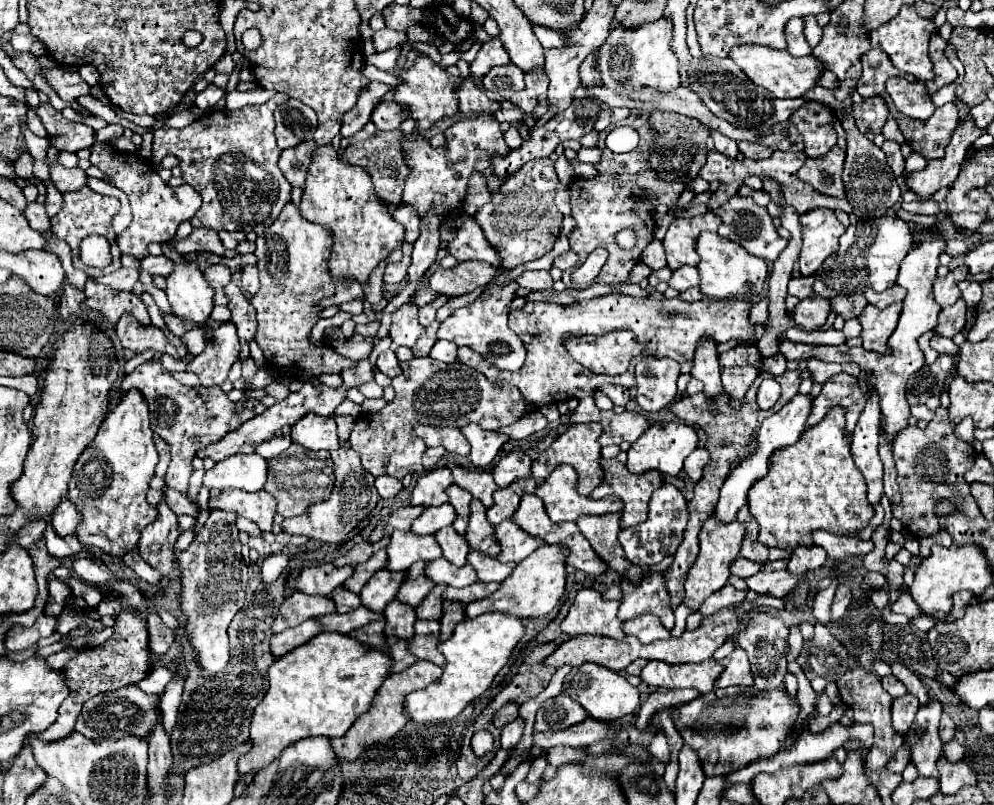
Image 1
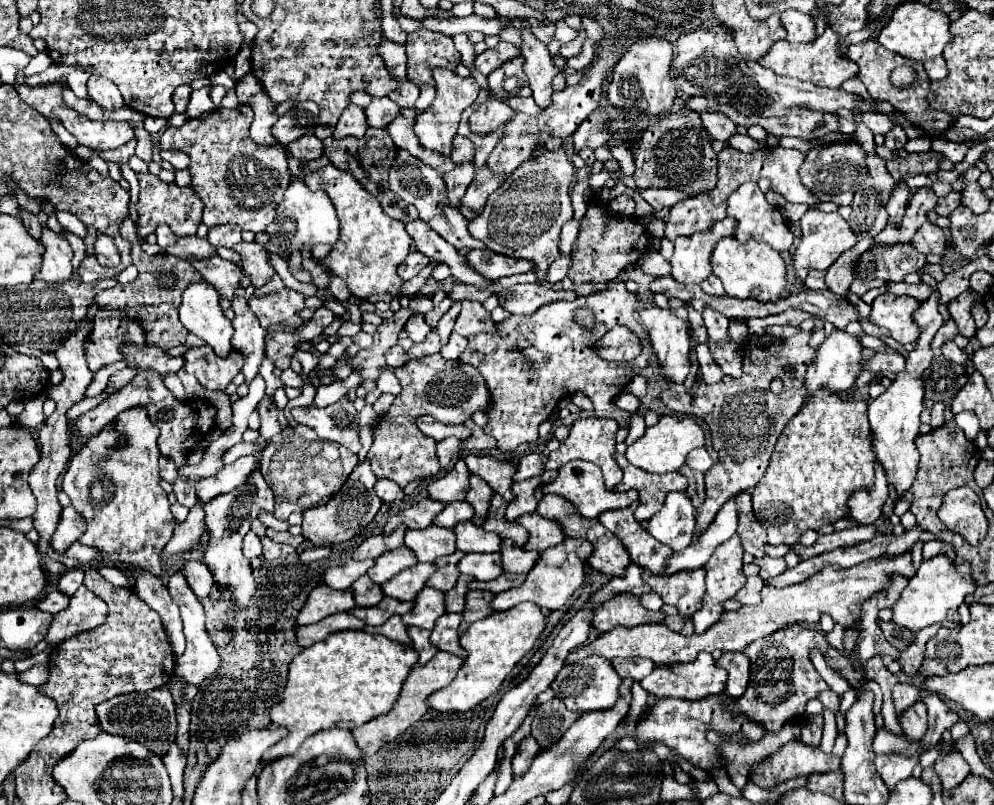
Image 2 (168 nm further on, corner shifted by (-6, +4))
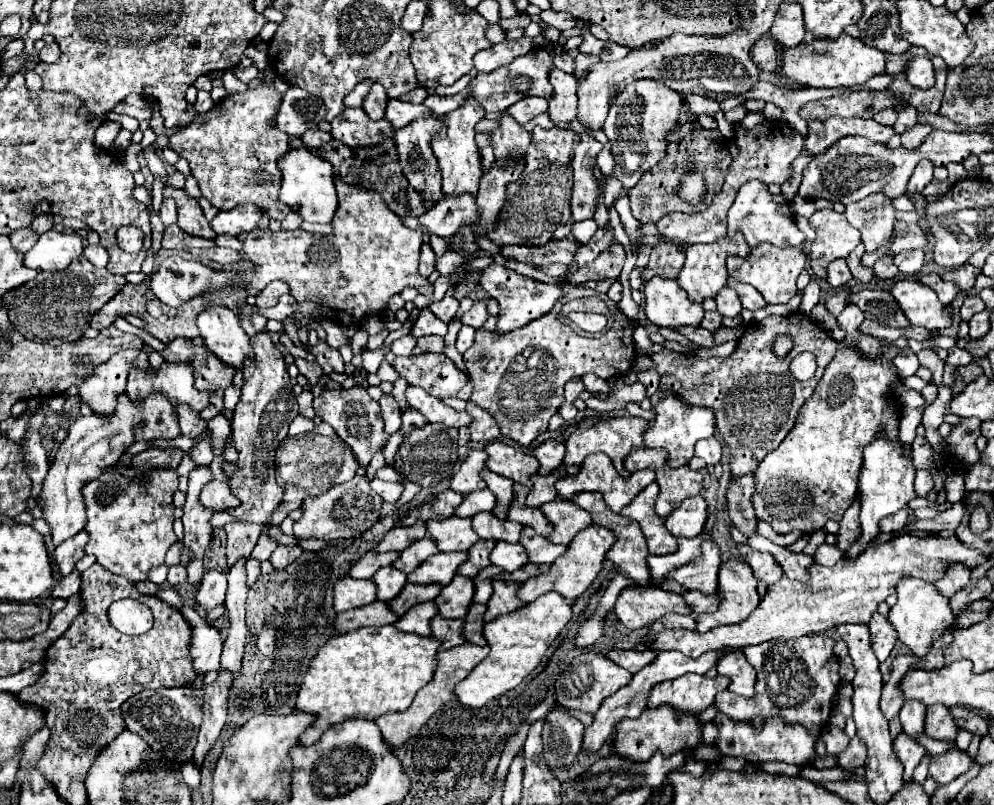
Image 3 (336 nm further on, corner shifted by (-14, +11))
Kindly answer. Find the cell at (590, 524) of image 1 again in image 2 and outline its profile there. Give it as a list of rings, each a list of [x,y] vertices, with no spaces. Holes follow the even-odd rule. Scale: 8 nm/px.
[[[635,505],[617,511],[605,511],[597,517],[597,521],[607,527],[631,555],[631,561],[649,569],[655,575],[663,575],[667,569],[667,559],[673,555],[669,547],[661,547],[659,541],[651,539],[647,531],[633,517]]]

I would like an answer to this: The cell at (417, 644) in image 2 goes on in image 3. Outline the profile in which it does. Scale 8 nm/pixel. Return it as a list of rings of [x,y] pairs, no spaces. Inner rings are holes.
[[[435,616],[431,622],[431,628],[433,628],[433,638],[437,638],[441,642],[441,650],[449,650],[449,648],[465,644],[463,620]]]

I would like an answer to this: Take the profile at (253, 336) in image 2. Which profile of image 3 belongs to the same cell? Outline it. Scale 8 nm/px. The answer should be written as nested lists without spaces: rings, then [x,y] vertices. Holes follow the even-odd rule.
[[[265,330],[259,332],[255,338],[251,338],[251,345],[255,352],[255,360],[247,364],[247,368],[243,368],[245,384],[231,422],[231,438],[239,452],[239,458],[237,472],[229,480],[231,492],[241,500],[241,506],[227,512],[245,522],[263,524],[271,516],[275,504],[279,504],[279,500],[283,498],[283,486],[279,486],[275,480],[275,450],[287,438],[289,424],[299,414],[299,408],[289,384],[283,354],[275,348],[269,334]]]

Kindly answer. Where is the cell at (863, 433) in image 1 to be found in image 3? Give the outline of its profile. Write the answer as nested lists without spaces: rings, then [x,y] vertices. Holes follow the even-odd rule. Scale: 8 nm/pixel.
[[[855,500],[851,508],[845,512],[843,520],[839,522],[839,532],[837,532],[837,548],[845,552],[853,540],[859,536],[859,502]]]

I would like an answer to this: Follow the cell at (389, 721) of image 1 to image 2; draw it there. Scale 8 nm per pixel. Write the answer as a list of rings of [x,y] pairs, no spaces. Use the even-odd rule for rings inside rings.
[[[439,651],[427,665],[411,667],[411,671],[409,671],[409,675],[407,675],[407,679],[403,683],[401,695],[395,701],[393,709],[387,715],[379,715],[379,719],[371,719],[371,721],[363,723],[363,727],[357,727],[355,731],[351,731],[351,735],[353,735],[355,743],[357,743],[357,747],[363,751],[363,755],[365,757],[375,755],[385,743],[393,741],[397,735],[401,735],[405,729],[409,729],[413,723],[417,723],[429,711],[429,707],[425,703],[427,695],[431,695],[433,691],[443,689],[447,683],[451,683],[451,679],[455,679],[457,669],[461,667],[461,663],[463,661],[459,657],[455,657],[451,653],[441,653]]]

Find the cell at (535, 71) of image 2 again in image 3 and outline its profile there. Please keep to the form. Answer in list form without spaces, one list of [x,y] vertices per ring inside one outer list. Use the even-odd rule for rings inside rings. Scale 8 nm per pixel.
[[[553,68],[551,70],[551,84],[555,88],[555,94],[549,100],[549,118],[555,126],[567,130],[571,120],[575,120],[577,78]]]

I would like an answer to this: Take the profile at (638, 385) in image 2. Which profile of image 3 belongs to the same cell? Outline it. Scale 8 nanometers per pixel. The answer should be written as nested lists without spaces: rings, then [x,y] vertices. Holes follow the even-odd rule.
[[[795,312],[789,316],[771,314],[749,324],[737,340],[735,350],[725,358],[711,356],[703,360],[697,354],[687,358],[685,354],[671,350],[661,350],[651,358],[655,362],[655,370],[661,374],[661,392],[685,398],[695,406],[713,408],[719,436],[731,450],[731,472],[733,476],[743,476],[753,474],[759,462],[791,432],[801,406],[815,392],[825,366],[833,360],[835,348],[837,342],[825,330],[813,324],[809,316]],[[779,332],[791,334],[797,342],[793,354],[783,360],[777,360],[771,354],[771,344]],[[801,352],[811,352],[817,360],[817,372],[807,382],[799,382],[789,372],[789,362]]]

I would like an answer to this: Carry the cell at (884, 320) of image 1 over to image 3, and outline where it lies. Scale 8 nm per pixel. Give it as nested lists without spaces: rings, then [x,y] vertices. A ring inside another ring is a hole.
[[[915,278],[895,282],[891,294],[903,306],[905,316],[913,326],[925,326],[929,330],[949,328],[953,324],[947,306],[939,302],[937,294]]]

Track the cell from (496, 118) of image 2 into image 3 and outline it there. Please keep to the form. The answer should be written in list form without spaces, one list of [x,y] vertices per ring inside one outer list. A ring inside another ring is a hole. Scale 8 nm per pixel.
[[[503,114],[499,130],[493,130],[491,136],[495,148],[495,164],[499,168],[507,166],[513,160],[525,160],[527,148],[531,144],[531,134],[523,130],[523,126],[515,122],[515,118]]]

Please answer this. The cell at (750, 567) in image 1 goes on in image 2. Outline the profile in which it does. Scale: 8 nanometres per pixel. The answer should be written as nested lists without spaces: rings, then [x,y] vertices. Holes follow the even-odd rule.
[[[763,557],[763,559],[755,559],[755,563],[759,565],[759,575],[763,579],[769,579],[769,577],[775,577],[779,573],[783,573],[787,567],[785,567],[785,561],[783,559],[771,559],[771,557]]]

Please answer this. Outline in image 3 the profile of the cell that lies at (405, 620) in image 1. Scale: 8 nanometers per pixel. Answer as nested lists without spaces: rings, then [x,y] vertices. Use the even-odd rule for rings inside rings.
[[[455,576],[451,584],[441,588],[441,594],[435,598],[439,614],[445,618],[465,618],[469,606],[473,604],[475,582],[467,576]]]

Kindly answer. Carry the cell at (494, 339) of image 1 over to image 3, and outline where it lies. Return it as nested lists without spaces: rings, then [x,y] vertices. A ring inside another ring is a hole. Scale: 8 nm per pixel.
[[[475,302],[471,310],[467,310],[467,312],[461,314],[461,322],[465,326],[481,328],[485,320],[487,320],[487,306],[485,306],[485,302]]]

